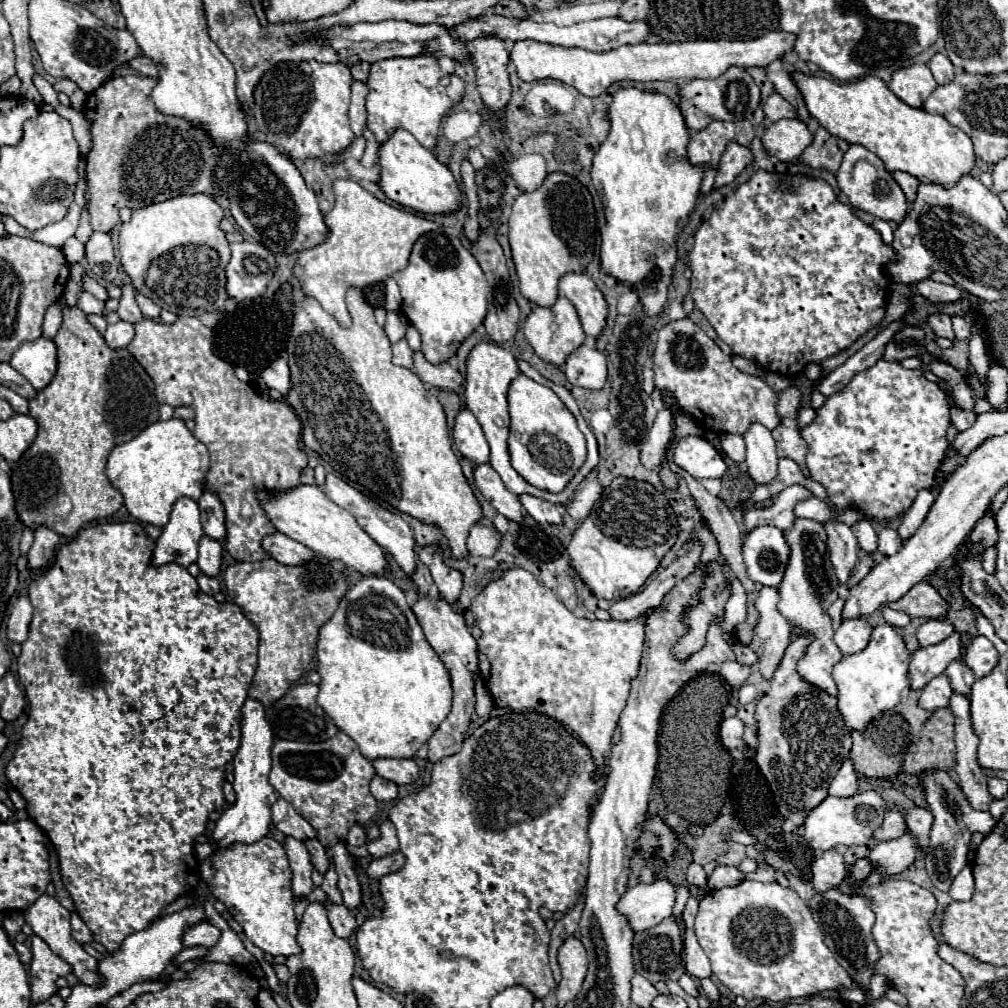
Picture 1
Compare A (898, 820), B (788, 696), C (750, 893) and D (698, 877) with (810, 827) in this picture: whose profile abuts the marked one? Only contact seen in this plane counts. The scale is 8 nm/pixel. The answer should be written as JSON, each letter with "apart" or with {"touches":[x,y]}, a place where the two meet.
{"A":{"touches":[880,824]},"B":{"touches":[810,811]},"C":"apart","D":"apart"}

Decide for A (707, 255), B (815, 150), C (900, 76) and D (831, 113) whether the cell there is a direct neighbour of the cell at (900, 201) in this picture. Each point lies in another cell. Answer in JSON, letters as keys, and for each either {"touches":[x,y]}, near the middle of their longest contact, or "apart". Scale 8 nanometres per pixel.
{"A":{"touches":[852,206]},"B":{"touches":[842,158]},"C":"apart","D":{"touches":[874,155]}}

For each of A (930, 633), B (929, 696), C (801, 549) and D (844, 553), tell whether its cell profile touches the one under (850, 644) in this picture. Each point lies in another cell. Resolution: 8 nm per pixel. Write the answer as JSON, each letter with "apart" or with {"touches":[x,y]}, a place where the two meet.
{"A":"apart","B":"apart","C":{"touches":[835,643]},"D":"apart"}

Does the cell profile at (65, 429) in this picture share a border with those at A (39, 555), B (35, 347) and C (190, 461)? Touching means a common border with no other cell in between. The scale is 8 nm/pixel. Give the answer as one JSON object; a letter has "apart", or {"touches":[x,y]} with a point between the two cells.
{"A":{"touches":[50,529]},"B":{"touches":[56,365]},"C":{"touches":[110,454]}}

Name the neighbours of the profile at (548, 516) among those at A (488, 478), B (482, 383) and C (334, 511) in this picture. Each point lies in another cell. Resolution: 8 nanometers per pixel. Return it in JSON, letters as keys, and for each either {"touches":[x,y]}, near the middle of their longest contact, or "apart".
{"A":{"touches":[521,505]},"B":{"touches":[541,498]},"C":"apart"}

